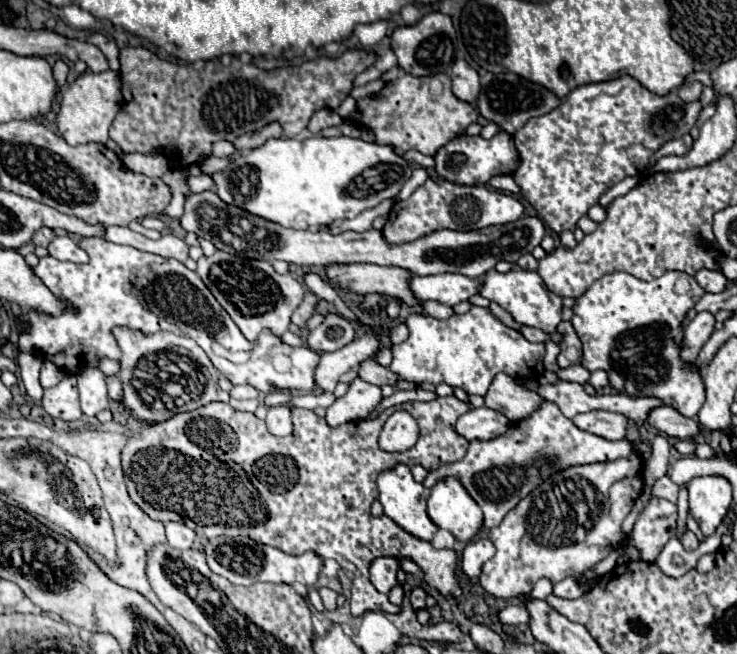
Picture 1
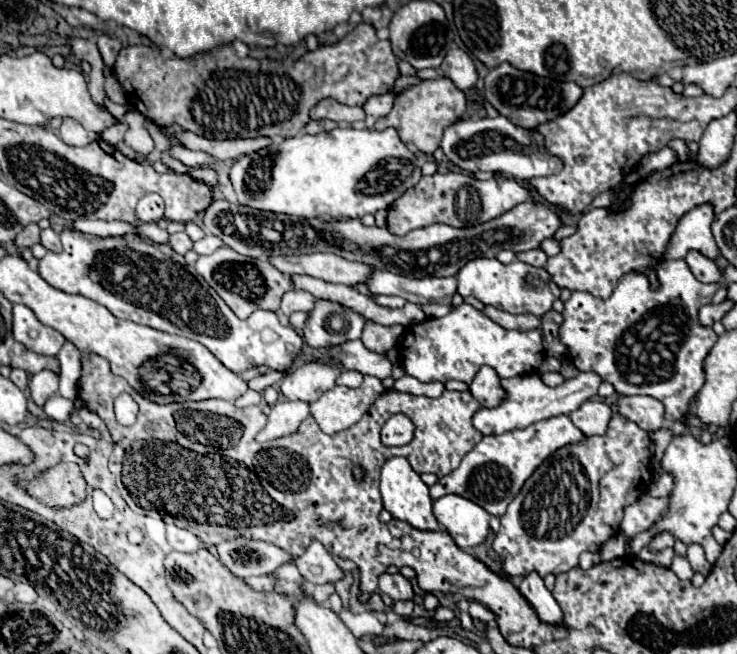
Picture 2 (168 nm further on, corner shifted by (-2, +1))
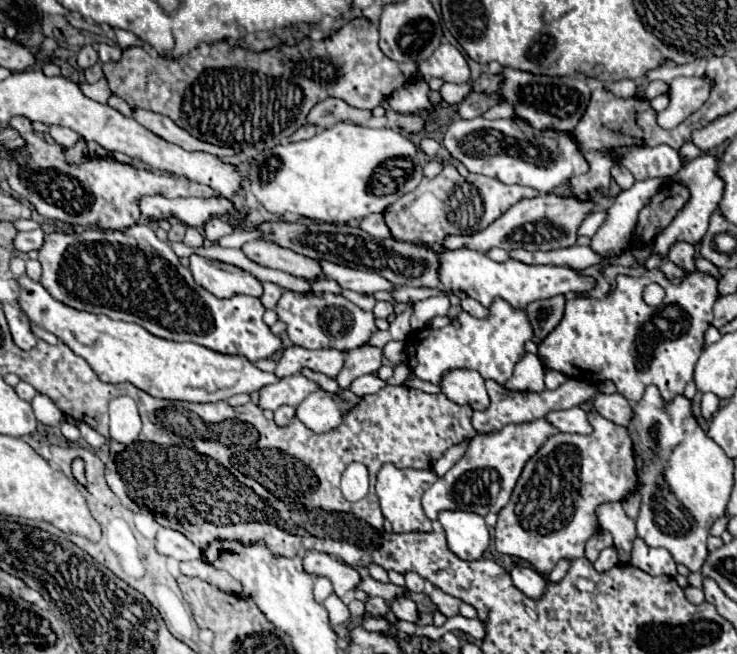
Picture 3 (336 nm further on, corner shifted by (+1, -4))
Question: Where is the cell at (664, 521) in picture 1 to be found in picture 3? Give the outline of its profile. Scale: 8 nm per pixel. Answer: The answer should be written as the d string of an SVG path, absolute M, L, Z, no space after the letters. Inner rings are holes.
M609 502L609 504L599 506L597 516L599 516L599 526L613 534L615 548L619 552L619 560L627 562L629 552L633 548L633 540L637 538L635 520L625 514L621 502Z

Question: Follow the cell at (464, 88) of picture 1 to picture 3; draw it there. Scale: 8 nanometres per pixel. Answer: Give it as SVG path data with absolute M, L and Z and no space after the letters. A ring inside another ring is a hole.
M441 44L433 56L425 62L417 64L417 74L421 80L431 80L431 78L441 78L445 82L455 82L463 84L469 82L471 72L467 66L467 60L463 54L451 46L451 44Z

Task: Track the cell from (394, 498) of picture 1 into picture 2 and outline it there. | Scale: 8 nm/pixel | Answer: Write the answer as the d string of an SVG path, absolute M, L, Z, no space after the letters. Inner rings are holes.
M404 457L386 459L386 463L382 465L380 491L382 491L382 499L384 499L384 509L390 511L394 519L406 521L416 529L436 531L440 527L432 513L432 499L428 495L428 485L420 479L420 475L410 467L410 463Z

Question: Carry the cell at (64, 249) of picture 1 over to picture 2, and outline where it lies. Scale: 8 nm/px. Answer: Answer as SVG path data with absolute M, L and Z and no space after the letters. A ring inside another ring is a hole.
M42 229L42 231L40 231L40 243L42 243L48 251L60 251L60 237L58 237L52 229Z

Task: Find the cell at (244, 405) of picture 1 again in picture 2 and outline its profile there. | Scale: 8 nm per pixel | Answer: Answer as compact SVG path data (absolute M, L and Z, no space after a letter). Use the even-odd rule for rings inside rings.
M248 389L242 397L238 397L236 399L236 405L238 407L248 407L248 405L258 405L260 403L260 399L262 399L262 395L258 393L258 391L252 391L252 389Z

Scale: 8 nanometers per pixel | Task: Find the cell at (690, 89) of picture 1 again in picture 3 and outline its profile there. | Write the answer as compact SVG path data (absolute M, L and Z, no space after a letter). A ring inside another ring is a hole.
M651 82L645 90L645 98L655 98L655 96L661 96L661 94L667 94L667 92L669 92L667 82Z

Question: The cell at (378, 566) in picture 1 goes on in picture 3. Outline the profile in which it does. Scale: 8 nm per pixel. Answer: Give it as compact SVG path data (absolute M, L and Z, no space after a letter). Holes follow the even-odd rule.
M397 596L391 602L391 610L399 620L407 620L407 622L415 622L417 620L417 606L411 598L407 596Z

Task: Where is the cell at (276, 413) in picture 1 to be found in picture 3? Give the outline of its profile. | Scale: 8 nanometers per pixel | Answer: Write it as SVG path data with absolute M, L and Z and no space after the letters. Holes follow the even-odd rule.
M281 406L281 408L277 408L275 410L275 418L273 418L273 422L277 424L277 426L285 426L285 424L291 424L291 420L295 418L295 408L293 406Z

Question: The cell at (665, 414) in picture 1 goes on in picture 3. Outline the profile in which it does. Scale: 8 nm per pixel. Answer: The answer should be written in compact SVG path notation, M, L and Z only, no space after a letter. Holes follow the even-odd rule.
M597 394L595 396L595 408L597 412L601 412L603 418L619 424L619 426L625 426L629 424L629 416L633 416L633 408L631 408L631 402L625 400L625 396L621 394Z

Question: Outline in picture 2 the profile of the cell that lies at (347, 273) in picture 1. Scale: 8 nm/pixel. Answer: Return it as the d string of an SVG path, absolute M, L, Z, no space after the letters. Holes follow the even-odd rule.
M310 253L310 255L280 255L268 257L268 261L286 275L310 275L324 279L328 283L342 285L358 285L368 279L372 267L364 267L364 263L348 263L332 253Z

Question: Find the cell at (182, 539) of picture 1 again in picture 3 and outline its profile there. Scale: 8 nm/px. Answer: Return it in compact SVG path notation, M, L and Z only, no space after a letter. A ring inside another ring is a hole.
M159 528L157 532L157 550L165 556L171 556L175 560L197 560L201 558L201 550L187 540L181 532L169 530L169 528Z

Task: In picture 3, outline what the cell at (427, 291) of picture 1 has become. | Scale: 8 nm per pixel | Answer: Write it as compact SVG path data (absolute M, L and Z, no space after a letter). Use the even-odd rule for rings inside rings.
M321 262L321 268L323 268L325 278L333 278L335 282L341 284L341 288L347 288L365 296L373 296L379 290L393 292L395 288L393 284L389 284L389 280L385 280L383 276L377 276L375 272L353 270L353 268L331 264L331 262Z

